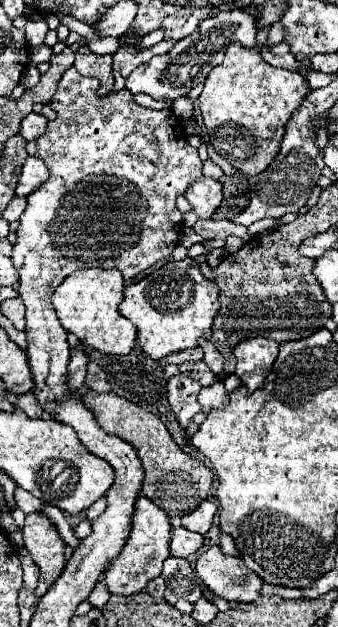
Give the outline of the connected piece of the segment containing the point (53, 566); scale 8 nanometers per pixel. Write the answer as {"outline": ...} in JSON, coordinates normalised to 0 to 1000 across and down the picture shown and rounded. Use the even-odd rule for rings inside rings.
{"outline":[[[83,820],[65,839],[65,852],[71,871],[89,880],[95,896],[118,906],[118,928],[101,947],[124,954],[195,903],[189,864],[166,839],[130,820]]]}

